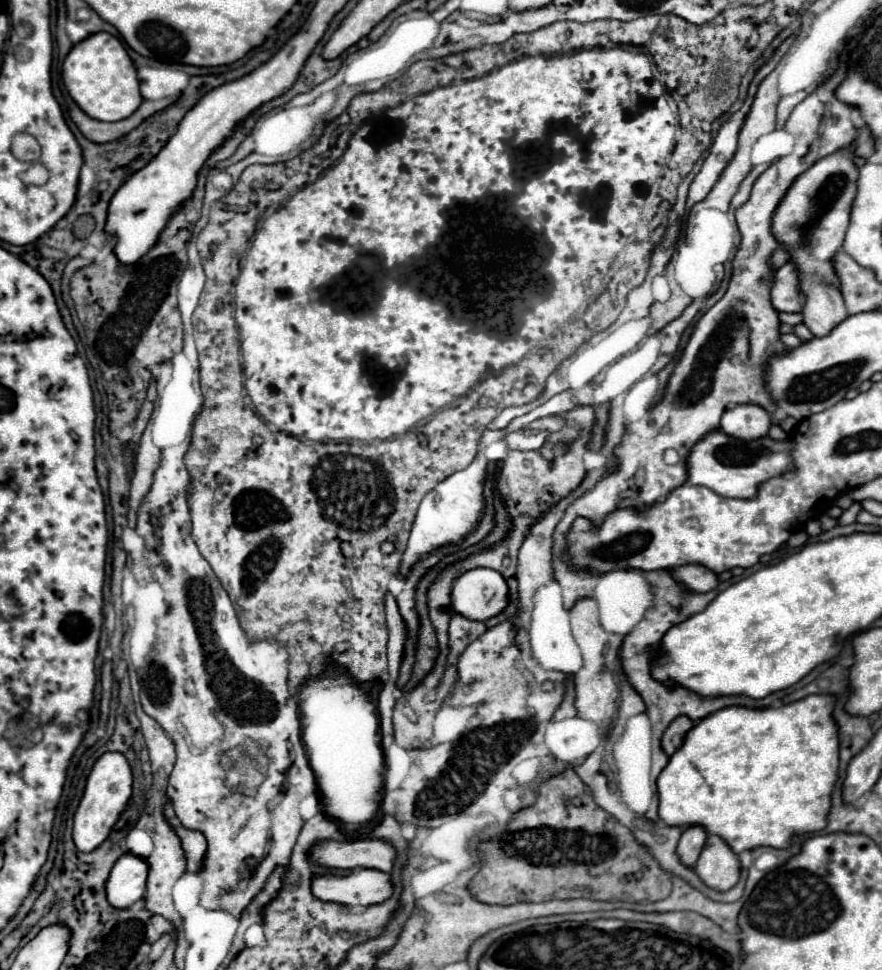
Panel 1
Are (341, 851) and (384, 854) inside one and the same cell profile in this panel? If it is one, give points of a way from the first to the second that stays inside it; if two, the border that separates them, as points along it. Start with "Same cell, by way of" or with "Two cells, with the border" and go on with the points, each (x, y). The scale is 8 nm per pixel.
Same cell, by way of (372, 854)

